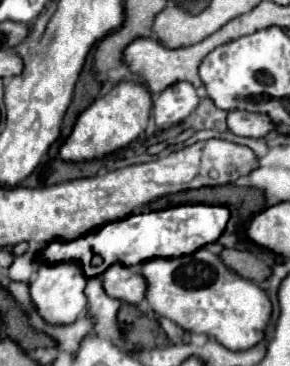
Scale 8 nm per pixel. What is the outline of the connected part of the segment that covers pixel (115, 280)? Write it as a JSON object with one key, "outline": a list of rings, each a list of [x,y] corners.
{"outline":[[[113,264],[101,274],[101,278],[103,288],[111,298],[117,298],[127,304],[139,304],[145,298],[147,280],[135,268]]]}

